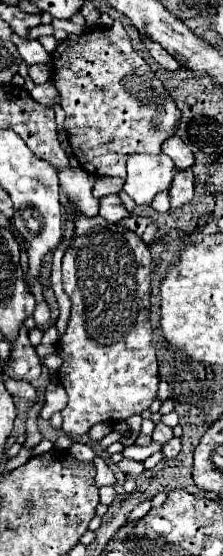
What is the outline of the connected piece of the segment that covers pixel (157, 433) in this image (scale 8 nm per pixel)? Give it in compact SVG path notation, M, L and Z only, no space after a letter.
M157 423L157 427L155 427L155 431L153 431L153 441L155 443L161 443L161 445L165 445L167 441L171 441L173 439L173 429L171 427L167 427L167 425L163 425L163 423Z

